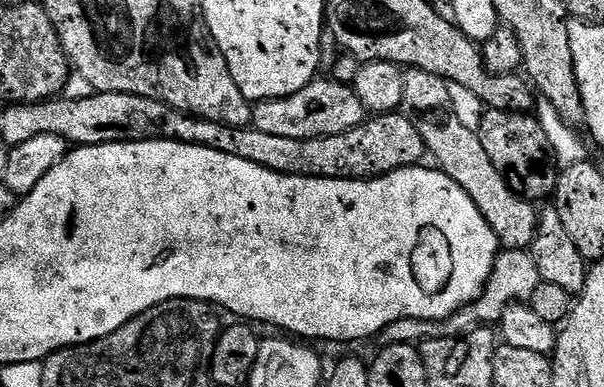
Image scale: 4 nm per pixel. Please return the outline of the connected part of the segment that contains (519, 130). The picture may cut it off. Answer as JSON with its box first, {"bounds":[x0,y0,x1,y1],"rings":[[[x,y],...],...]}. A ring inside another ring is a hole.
{"bounds":[478,109,558,204],"rings":[[[485,109],[478,133],[482,148],[486,148],[486,156],[490,156],[494,168],[498,168],[514,193],[533,204],[540,204],[543,198],[551,199],[555,195],[558,163],[539,117],[531,113]]]}

